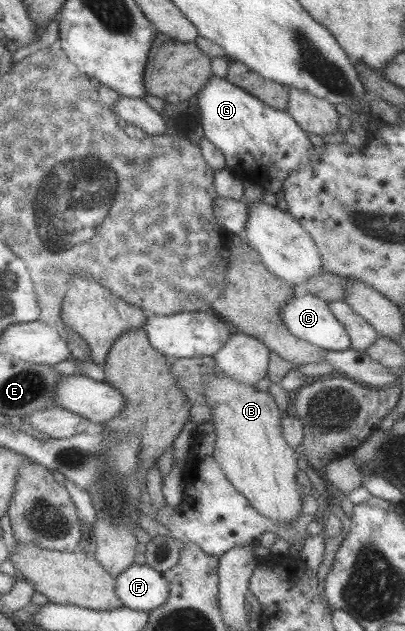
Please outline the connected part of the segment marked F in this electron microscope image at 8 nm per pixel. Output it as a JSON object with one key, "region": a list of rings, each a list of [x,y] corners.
{"region":[[[133,562],[115,576],[113,591],[122,607],[151,611],[167,599],[169,586],[162,573]]]}

